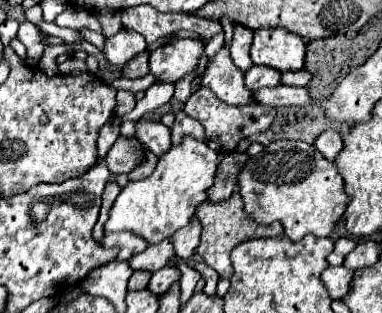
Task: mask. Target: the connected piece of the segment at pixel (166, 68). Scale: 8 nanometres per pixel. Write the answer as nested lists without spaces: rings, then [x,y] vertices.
[[[195,38],[175,40],[171,44],[155,48],[149,58],[151,74],[159,82],[175,84],[197,70],[203,52],[205,52],[205,42]]]

